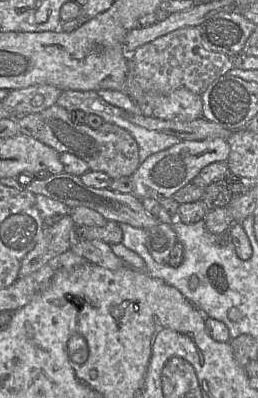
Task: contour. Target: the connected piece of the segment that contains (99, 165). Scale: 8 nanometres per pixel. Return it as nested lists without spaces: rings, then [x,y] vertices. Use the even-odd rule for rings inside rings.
[[[57,104],[43,110],[41,116],[44,127],[37,139],[59,153],[71,153],[83,159],[90,170],[104,172],[114,180],[131,176],[139,167],[139,146],[126,129],[105,121],[98,128],[92,128],[87,123],[77,124],[70,112]]]

